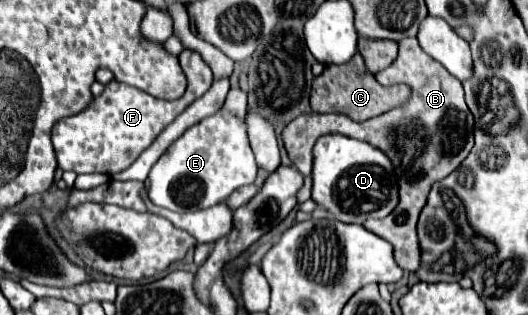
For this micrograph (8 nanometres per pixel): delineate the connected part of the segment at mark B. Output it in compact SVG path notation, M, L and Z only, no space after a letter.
M403 38L399 42L399 54L391 66L381 70L377 82L383 84L409 84L411 96L401 108L393 108L377 118L369 118L365 122L353 122L341 114L301 114L293 122L283 128L283 144L291 164L307 178L311 174L311 150L319 136L323 134L343 134L355 140L365 140L371 146L377 146L387 158L391 158L393 166L397 166L397 180L399 180L399 204L383 220L369 220L363 226L385 238L393 246L395 262L409 272L415 272L421 264L421 250L417 242L417 218L421 208L427 202L427 194L433 182L451 174L471 152L473 148L473 114L469 112L463 86L453 78L439 62L429 58L417 38Z

